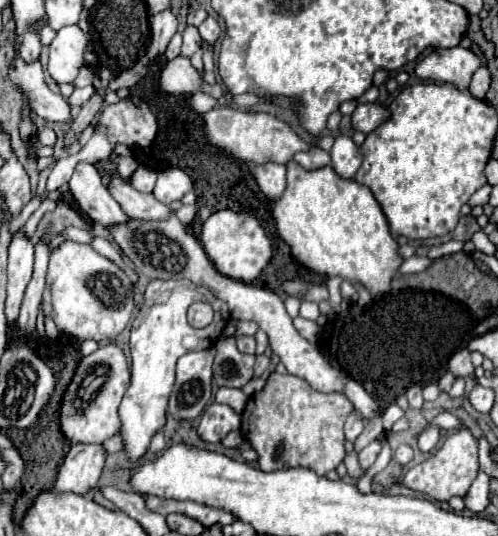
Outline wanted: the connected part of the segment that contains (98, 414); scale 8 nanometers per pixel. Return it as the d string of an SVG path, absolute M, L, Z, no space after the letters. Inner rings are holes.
M113 343L99 347L95 353L83 357L79 361L73 379L63 393L61 409L59 409L59 429L71 445L75 445L75 443L103 443L119 431L121 421L119 421L117 409L119 409L119 403L121 403L127 387L129 387L129 377L131 377L131 369L127 365L127 359L125 359L123 351ZM85 379L91 379L91 381L99 379L97 383L101 383L101 387L97 387L91 393L91 401L89 401L87 409L85 409L85 391L87 391Z

